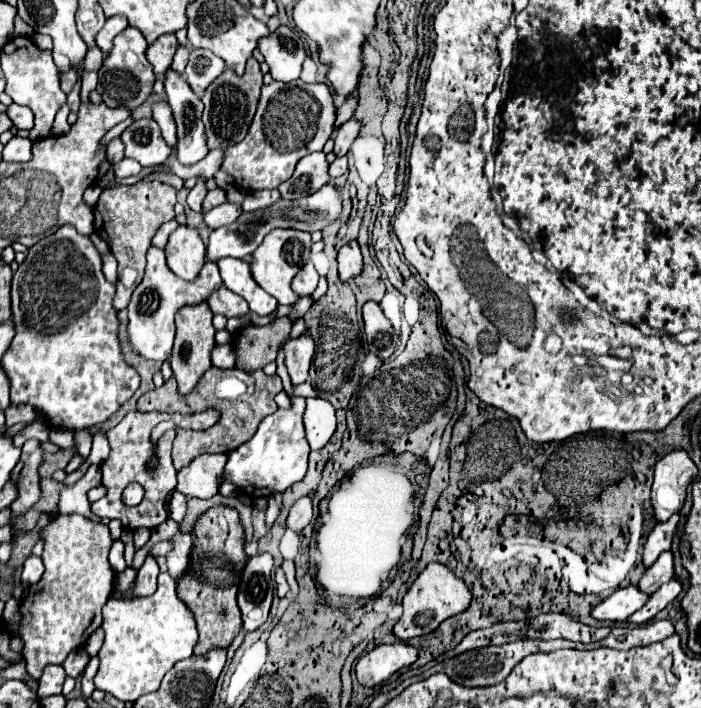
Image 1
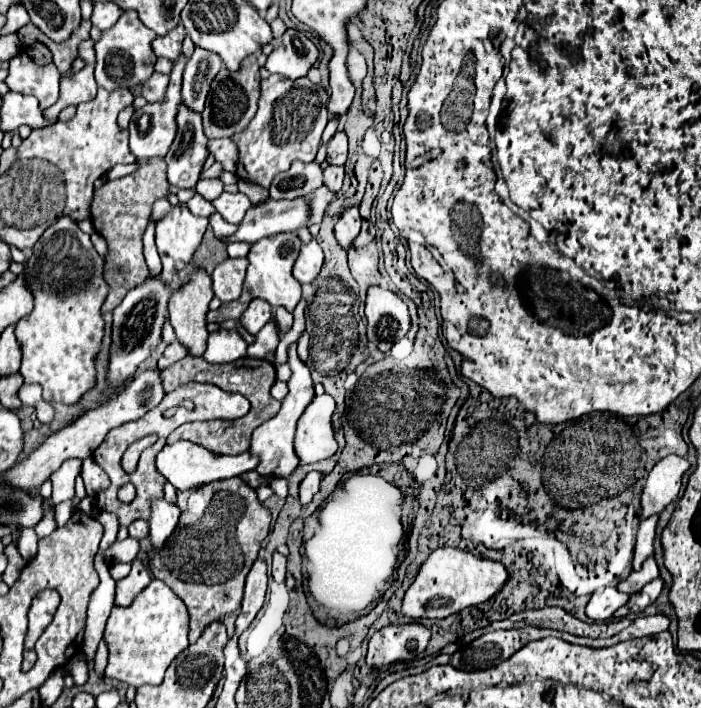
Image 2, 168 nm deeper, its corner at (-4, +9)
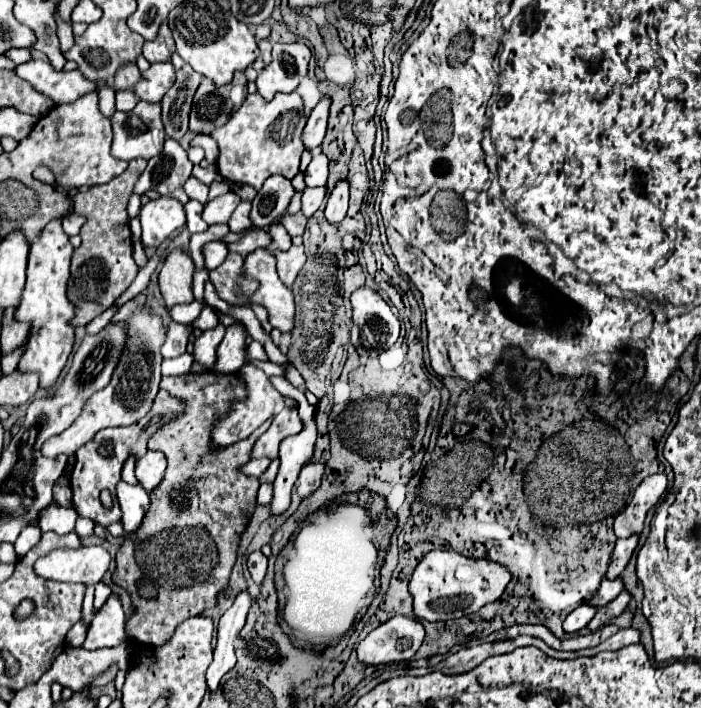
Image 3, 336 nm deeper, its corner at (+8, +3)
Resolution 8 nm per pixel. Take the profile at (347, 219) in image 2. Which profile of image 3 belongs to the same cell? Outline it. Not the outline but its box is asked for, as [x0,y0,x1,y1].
[326,181,348,223]

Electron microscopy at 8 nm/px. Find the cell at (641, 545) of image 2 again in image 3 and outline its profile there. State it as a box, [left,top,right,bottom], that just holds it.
[606,535,638,579]

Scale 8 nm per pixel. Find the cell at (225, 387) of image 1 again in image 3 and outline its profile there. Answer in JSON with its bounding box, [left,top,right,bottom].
[112,371,268,647]

